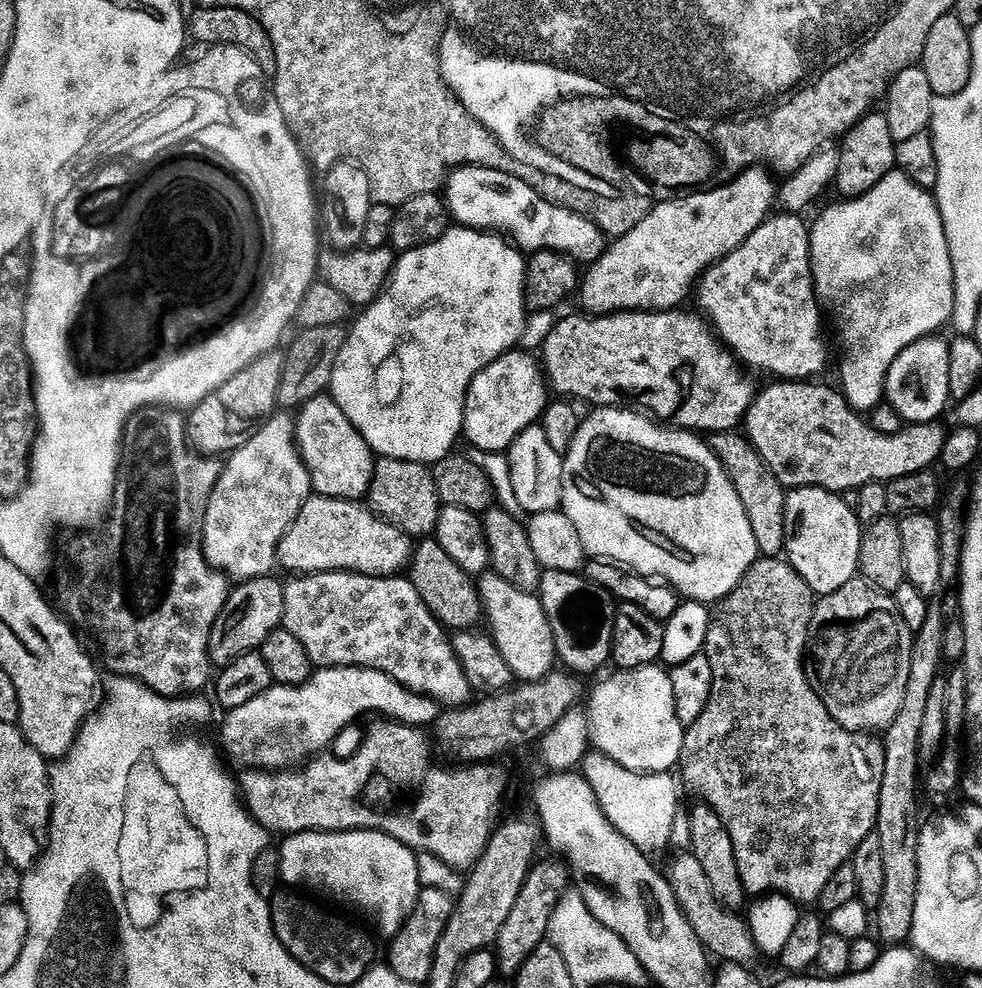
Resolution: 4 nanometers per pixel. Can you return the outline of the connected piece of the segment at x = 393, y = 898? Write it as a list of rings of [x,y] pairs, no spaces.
[[[299,832],[283,843],[279,845],[280,879],[285,885],[321,892],[348,908],[365,912],[385,938],[397,936],[416,909],[422,887],[417,853],[384,832]]]

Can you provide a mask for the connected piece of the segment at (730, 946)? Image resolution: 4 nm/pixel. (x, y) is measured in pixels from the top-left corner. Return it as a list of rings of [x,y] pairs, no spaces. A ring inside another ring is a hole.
[[[693,855],[685,856],[685,860],[680,864],[680,869],[676,872],[676,876],[680,880],[673,879],[671,886],[680,909],[690,922],[691,929],[715,959],[718,957],[723,963],[751,965],[750,962],[759,955],[760,951],[749,932],[747,921],[739,913],[732,913],[726,909],[724,904],[716,899],[709,879],[703,876],[702,866]]]

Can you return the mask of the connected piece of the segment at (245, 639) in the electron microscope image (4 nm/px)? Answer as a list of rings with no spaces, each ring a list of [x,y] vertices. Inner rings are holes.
[[[269,574],[259,576],[253,580],[237,583],[228,593],[226,606],[222,608],[222,614],[214,622],[214,630],[210,634],[208,643],[208,657],[212,659],[213,665],[227,666],[234,663],[239,656],[247,652],[255,652],[270,638],[274,629],[281,627],[284,623],[284,584],[275,580],[275,575]]]

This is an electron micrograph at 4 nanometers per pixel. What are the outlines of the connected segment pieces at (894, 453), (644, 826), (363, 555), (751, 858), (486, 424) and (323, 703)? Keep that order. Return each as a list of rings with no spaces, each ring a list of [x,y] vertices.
[[[772,382],[765,392],[755,393],[748,408],[746,428],[748,424],[750,443],[784,489],[824,488],[828,492],[848,494],[848,491],[859,490],[870,482],[882,484],[906,475],[927,472],[939,461],[946,435],[943,423],[908,424],[898,433],[882,434],[872,428],[865,417],[863,420],[860,417],[863,415],[849,406],[835,387],[827,388],[816,383],[820,382]]]
[[[595,750],[585,756],[582,775],[596,792],[601,810],[614,817],[620,833],[630,838],[630,842],[641,845],[648,854],[660,852],[667,846],[672,827],[676,824],[676,807],[680,804],[675,775],[667,772],[631,772]]]
[[[315,494],[309,496],[305,501],[299,514],[294,518],[292,525],[289,526],[284,532],[280,544],[277,546],[276,559],[279,567],[285,568],[286,571],[292,572],[288,574],[315,574],[317,572],[357,572],[363,576],[394,576],[404,571],[409,567],[410,559],[414,551],[414,544],[409,537],[405,536],[402,530],[398,530],[394,525],[388,523],[387,520],[381,520],[375,512],[369,510],[363,503],[353,502],[350,500],[335,500],[329,496],[317,496]]]
[[[757,558],[750,570],[741,580],[740,585],[723,600],[715,605],[711,613],[712,621],[706,634],[703,654],[709,659],[713,670],[713,685],[710,686],[709,701],[702,710],[701,717],[693,725],[686,728],[684,745],[678,765],[679,771],[684,771],[684,780],[700,792],[699,796],[718,814],[733,839],[734,858],[737,860],[738,874],[741,884],[749,897],[759,898],[769,894],[785,896],[796,901],[797,905],[815,905],[820,897],[829,891],[828,883],[836,876],[840,867],[847,865],[852,859],[854,850],[862,843],[862,838],[876,831],[878,818],[878,794],[882,790],[882,766],[886,766],[883,743],[875,735],[866,732],[851,732],[846,730],[826,710],[826,706],[818,698],[818,694],[810,686],[808,675],[804,673],[806,649],[808,647],[808,631],[814,618],[814,610],[818,603],[816,593],[793,570],[787,559],[764,560]]]
[[[521,350],[508,352],[502,358],[498,358],[486,370],[482,370],[472,379],[468,387],[466,402],[464,403],[464,431],[463,439],[469,440],[472,448],[486,452],[507,453],[512,443],[518,438],[518,434],[526,428],[531,428],[543,417],[545,408],[550,403],[550,388],[546,383],[546,377],[541,365],[532,356],[527,356]]]
[[[322,668],[304,684],[273,686],[224,717],[228,752],[256,770],[282,770],[323,753],[359,716],[380,712],[381,717],[413,726],[432,726],[442,708],[430,696],[411,692],[397,680],[373,668]]]

